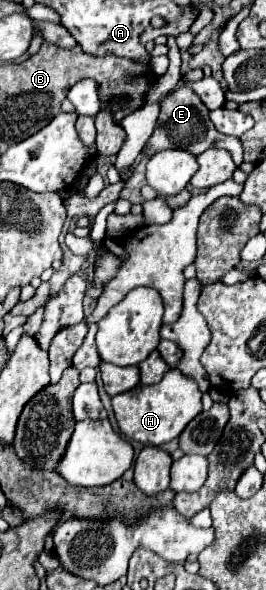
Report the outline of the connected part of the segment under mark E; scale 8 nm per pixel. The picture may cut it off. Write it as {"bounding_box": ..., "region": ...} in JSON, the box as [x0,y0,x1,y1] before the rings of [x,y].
{"bounding_box":[143,88,243,166],"region":[[[179,88],[171,94],[167,94],[163,100],[161,100],[161,108],[159,108],[159,118],[157,118],[157,126],[151,134],[151,138],[147,140],[145,148],[143,148],[143,154],[145,156],[153,156],[161,150],[185,150],[185,152],[191,152],[195,156],[199,156],[201,152],[209,150],[209,148],[225,148],[231,156],[233,156],[233,162],[239,166],[243,162],[243,148],[241,148],[241,140],[239,138],[233,138],[233,136],[227,136],[227,134],[221,134],[211,118],[209,118],[209,110],[207,106],[197,98],[197,94],[191,90],[191,88]]]}

